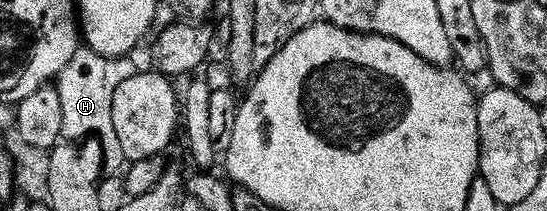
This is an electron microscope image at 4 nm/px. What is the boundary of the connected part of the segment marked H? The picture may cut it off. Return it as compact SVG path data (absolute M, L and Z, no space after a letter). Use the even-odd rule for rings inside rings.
M82 45L67 60L55 79L60 91L62 106L62 128L60 137L65 140L85 140L88 134L94 134L96 145L101 152L101 165L106 175L118 173L126 165L126 158L119 139L115 134L111 118L112 96L115 88L135 72L132 57L108 58L95 52L89 46Z

